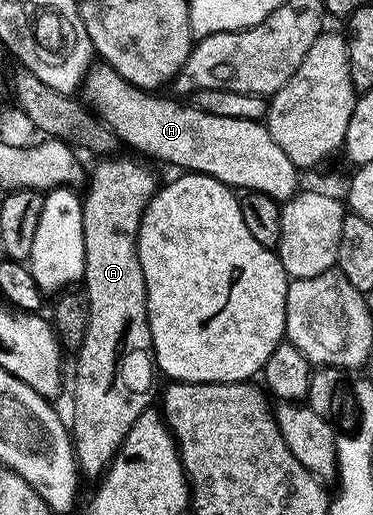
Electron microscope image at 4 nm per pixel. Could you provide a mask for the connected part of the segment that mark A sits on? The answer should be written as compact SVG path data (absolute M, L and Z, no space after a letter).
M109 157L101 163L97 168L92 169L91 178L87 183L87 190L84 192L83 202L85 212L83 213L83 237L85 238L85 277L83 280L83 294L89 301L89 325L86 329L86 339L77 359L77 380L73 383L73 423L71 419L71 434L73 437L73 450L77 453L77 462L79 471L86 480L93 479L97 481L108 471L113 458L119 453L119 449L123 445L123 441L127 441L127 433L131 433L131 429L135 429L135 421L139 421L139 417L143 417L143 413L150 410L153 399L153 371L155 375L155 356L153 353L153 325L151 322L151 304L149 301L149 290L147 289L147 281L143 273L143 265L139 261L139 253L137 252L137 234L141 231L141 218L145 215L146 208L149 207L150 201L155 198L159 190L159 182L157 183L157 175L149 167L144 167L141 163L136 163L133 159L117 159L118 157Z

